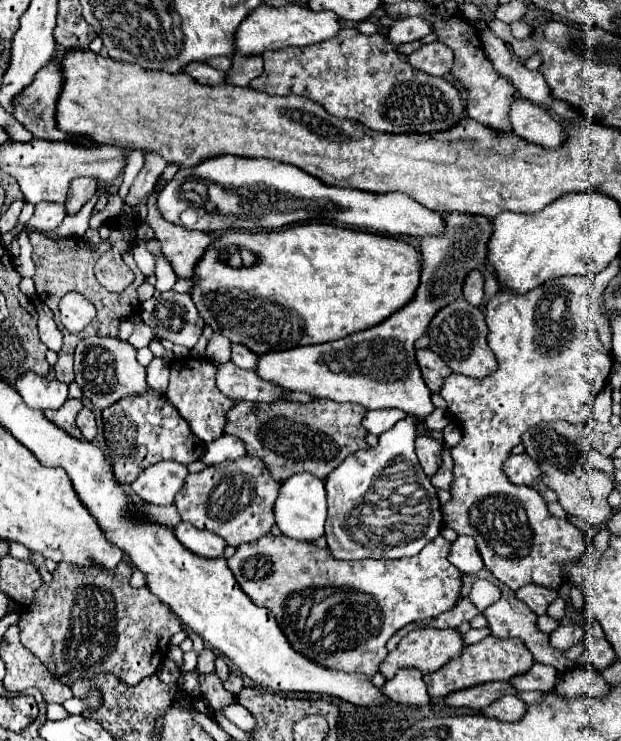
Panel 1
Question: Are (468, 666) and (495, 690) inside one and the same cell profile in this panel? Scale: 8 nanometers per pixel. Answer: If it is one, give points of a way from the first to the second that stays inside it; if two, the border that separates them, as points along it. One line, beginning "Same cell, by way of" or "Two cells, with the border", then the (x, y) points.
Two cells, with the border (442, 701), (444, 697), (447, 697), (454, 691), (468, 689), (468, 687), (480, 685), (480, 683), (510, 682)

